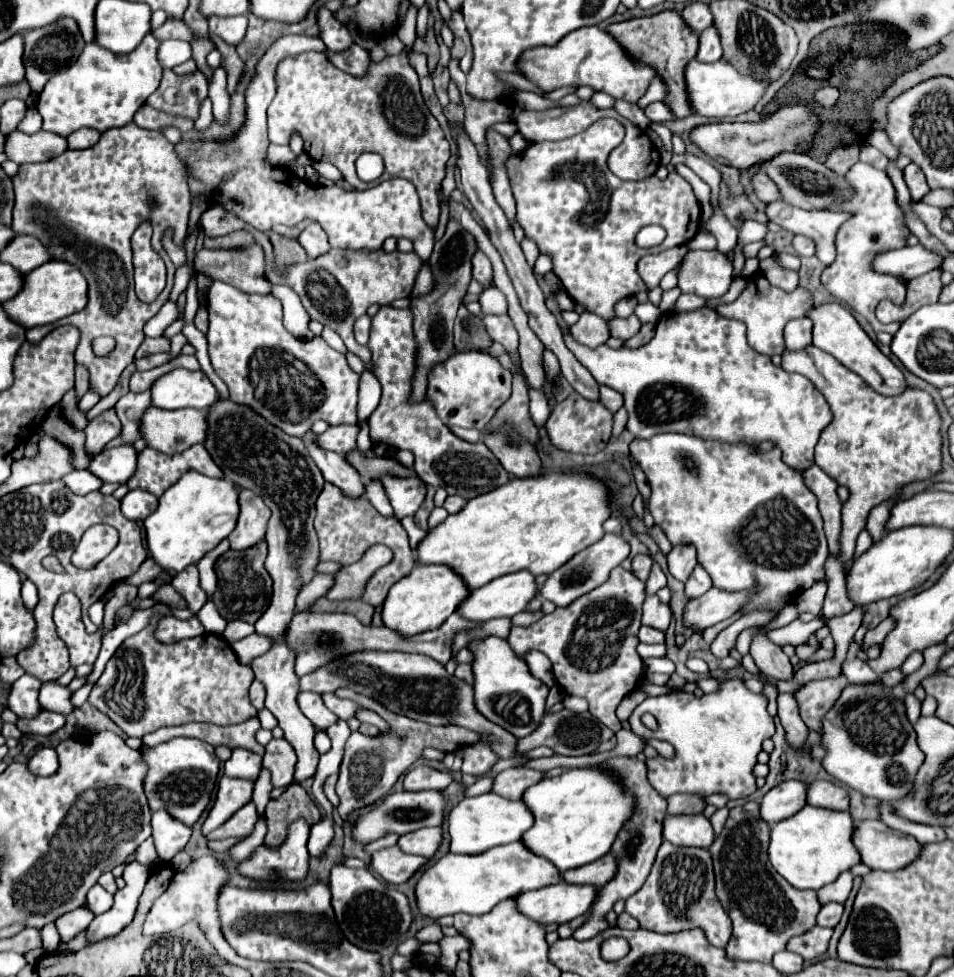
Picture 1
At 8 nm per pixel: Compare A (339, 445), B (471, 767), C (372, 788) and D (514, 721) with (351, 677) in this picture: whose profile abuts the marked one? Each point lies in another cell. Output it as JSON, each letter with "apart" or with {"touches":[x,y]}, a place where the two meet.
{"A":"apart","B":{"touches":[489,748]},"C":{"touches":[405,715]},"D":{"touches":[488,718]}}

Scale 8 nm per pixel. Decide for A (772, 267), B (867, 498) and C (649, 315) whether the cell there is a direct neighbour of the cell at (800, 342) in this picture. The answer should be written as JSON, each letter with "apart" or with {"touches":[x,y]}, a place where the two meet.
{"A":"apart","B":{"touches":[798,350]},"C":"apart"}

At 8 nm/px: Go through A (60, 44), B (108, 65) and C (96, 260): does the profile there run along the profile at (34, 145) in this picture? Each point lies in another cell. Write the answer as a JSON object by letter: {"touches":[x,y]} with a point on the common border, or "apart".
{"A":"apart","B":{"touches":[53,132]},"C":{"touches":[46,160]}}

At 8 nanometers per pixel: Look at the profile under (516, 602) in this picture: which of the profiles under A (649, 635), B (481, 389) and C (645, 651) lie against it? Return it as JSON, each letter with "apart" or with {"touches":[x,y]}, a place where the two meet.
{"A":"apart","B":"apart","C":"apart"}

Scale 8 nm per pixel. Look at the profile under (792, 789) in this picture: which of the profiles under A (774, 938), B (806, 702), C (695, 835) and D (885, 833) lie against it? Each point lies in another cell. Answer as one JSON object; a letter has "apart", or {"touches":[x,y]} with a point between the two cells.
{"A":{"touches":[760,816]},"B":"apart","C":"apart","D":"apart"}

